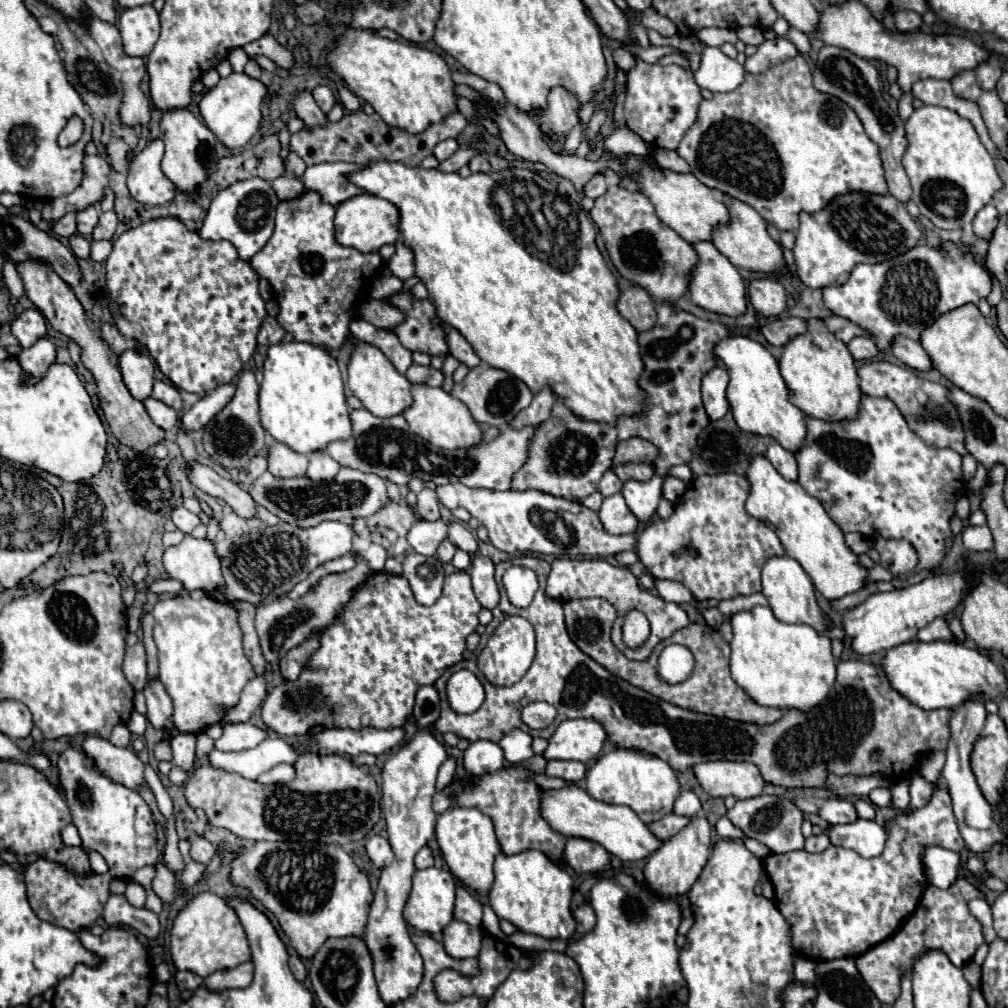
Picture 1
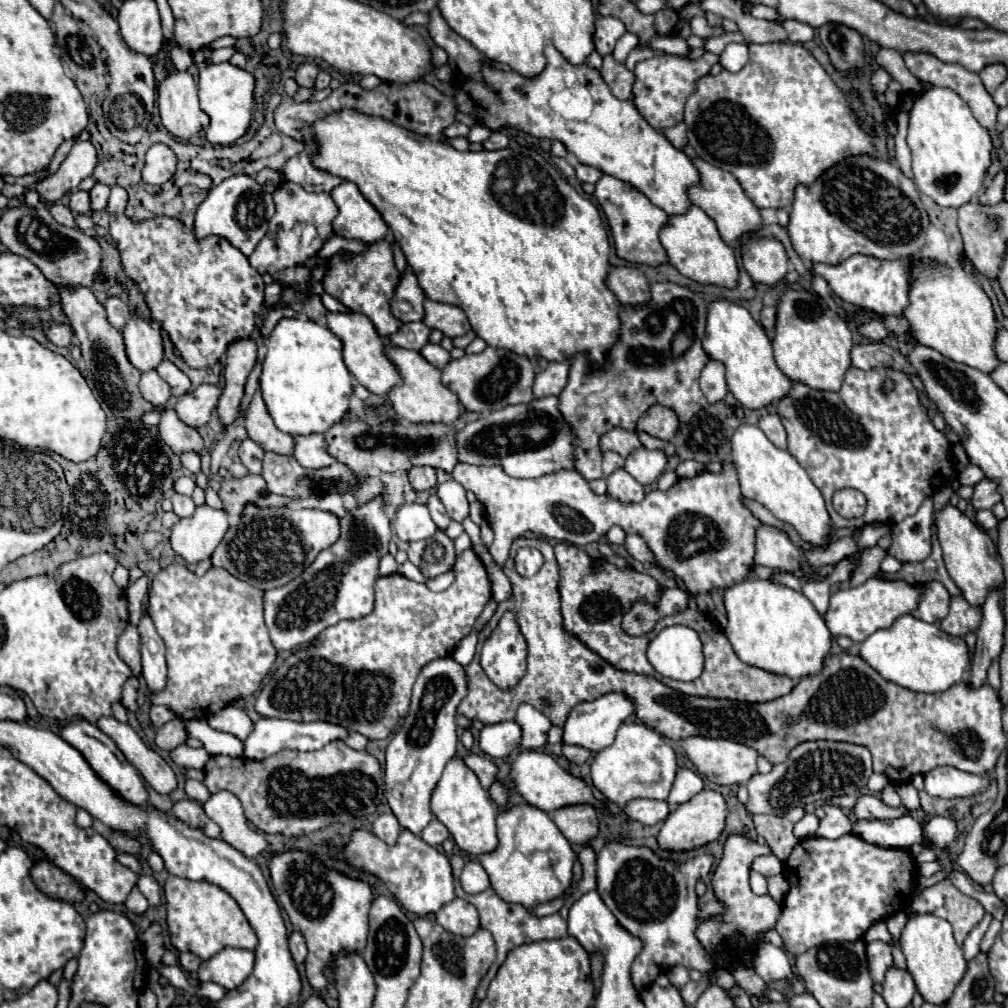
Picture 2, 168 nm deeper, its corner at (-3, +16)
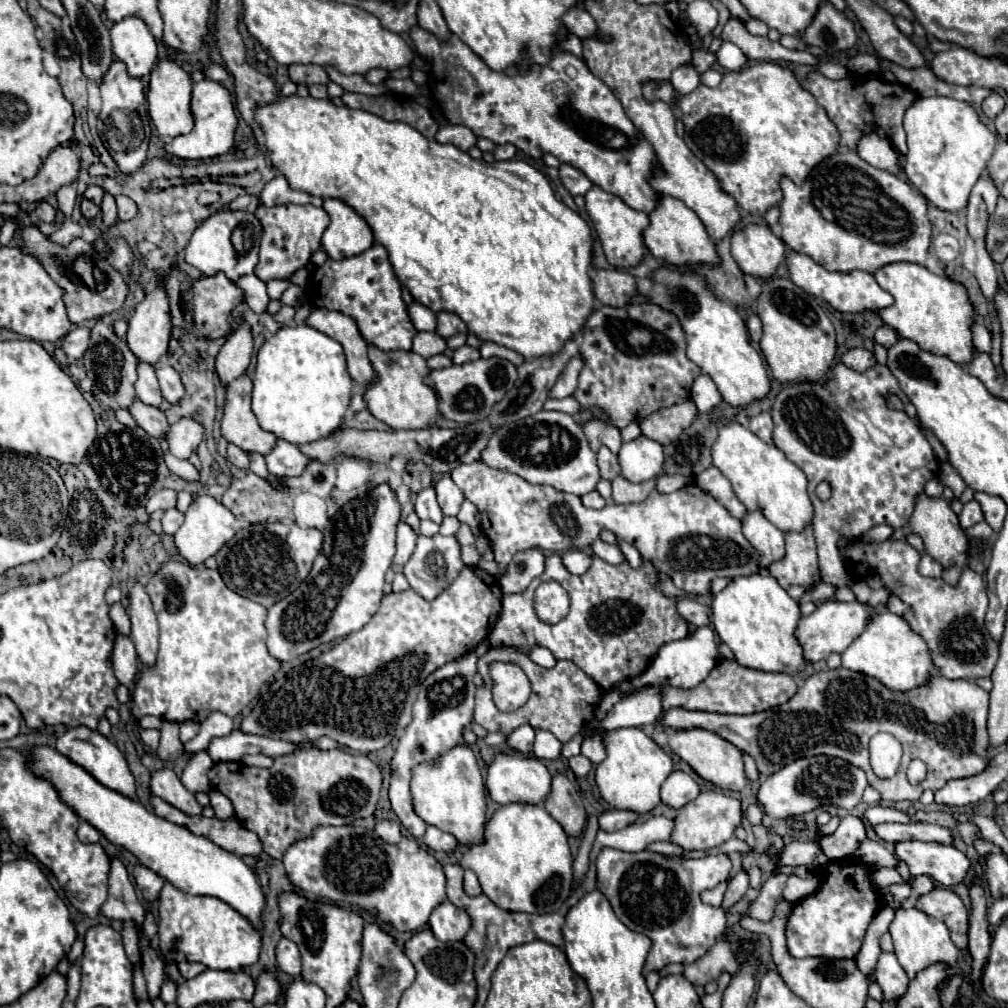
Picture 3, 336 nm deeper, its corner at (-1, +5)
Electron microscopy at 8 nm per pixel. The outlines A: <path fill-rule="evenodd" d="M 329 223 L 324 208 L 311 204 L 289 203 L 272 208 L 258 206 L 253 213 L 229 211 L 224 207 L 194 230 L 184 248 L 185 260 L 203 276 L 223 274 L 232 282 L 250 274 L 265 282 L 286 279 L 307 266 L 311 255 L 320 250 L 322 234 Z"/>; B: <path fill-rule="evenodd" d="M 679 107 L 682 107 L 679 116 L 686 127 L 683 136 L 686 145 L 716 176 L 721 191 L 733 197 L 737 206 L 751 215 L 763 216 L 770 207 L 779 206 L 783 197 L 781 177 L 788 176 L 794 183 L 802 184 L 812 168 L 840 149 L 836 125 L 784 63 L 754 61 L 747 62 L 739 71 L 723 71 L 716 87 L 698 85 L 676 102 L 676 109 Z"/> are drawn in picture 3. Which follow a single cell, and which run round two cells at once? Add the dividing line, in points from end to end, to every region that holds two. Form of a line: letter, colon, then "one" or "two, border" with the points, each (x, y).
A: two, border (253, 213), (260, 224), (258, 259), (253, 268), (253, 273)
B: one

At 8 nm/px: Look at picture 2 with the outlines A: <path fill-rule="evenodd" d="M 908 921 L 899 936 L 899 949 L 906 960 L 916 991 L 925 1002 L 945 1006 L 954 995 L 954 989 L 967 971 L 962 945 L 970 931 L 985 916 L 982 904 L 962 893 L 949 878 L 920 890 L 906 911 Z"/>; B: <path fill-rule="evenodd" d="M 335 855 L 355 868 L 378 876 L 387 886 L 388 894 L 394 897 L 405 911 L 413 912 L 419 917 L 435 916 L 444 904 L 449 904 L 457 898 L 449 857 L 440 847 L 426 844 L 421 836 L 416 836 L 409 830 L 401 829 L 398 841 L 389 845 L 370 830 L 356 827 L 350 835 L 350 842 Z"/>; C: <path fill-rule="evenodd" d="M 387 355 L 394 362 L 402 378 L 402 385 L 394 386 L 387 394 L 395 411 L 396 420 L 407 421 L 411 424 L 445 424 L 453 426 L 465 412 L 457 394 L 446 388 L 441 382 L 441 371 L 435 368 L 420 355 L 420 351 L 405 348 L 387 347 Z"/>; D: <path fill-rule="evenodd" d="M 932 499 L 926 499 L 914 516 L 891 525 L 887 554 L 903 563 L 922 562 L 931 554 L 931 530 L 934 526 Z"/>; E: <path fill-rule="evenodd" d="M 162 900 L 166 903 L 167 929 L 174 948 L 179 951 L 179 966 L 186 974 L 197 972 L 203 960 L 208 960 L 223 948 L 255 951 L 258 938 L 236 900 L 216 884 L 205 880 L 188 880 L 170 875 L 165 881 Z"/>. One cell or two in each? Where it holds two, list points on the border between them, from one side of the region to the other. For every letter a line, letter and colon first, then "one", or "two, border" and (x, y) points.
A: two, border (908, 915), (929, 913), (945, 919), (952, 928), (952, 935), (955, 941), (961, 946)
B: one
C: one
D: one
E: two, border (179, 953), (191, 951), (202, 960)

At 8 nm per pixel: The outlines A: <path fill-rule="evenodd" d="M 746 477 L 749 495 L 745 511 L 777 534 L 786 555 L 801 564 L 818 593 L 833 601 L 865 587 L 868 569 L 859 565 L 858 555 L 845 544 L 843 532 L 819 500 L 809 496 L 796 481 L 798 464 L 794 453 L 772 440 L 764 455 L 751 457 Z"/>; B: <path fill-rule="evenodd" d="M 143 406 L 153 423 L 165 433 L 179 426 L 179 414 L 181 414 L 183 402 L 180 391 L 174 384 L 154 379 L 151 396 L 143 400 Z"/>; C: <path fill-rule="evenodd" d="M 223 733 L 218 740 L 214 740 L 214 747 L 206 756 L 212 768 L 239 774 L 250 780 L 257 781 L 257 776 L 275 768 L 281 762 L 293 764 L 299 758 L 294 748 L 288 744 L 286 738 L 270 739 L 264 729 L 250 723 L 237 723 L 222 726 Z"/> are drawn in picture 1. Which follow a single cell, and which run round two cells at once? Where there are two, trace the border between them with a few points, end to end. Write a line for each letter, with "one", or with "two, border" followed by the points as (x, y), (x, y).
A: two, border (764, 455), (786, 479), (795, 481)
B: two, border (151, 397), (163, 401), (179, 413)
C: two, border (267, 738), (255, 747), (240, 751), (223, 751), (215, 748)

